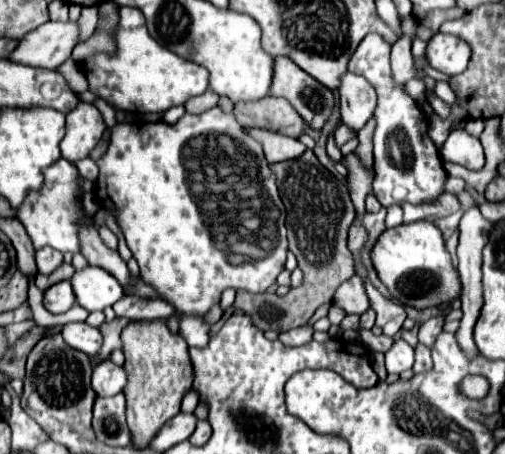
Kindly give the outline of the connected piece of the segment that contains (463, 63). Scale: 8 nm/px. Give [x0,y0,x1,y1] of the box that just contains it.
[427,33,471,75]

